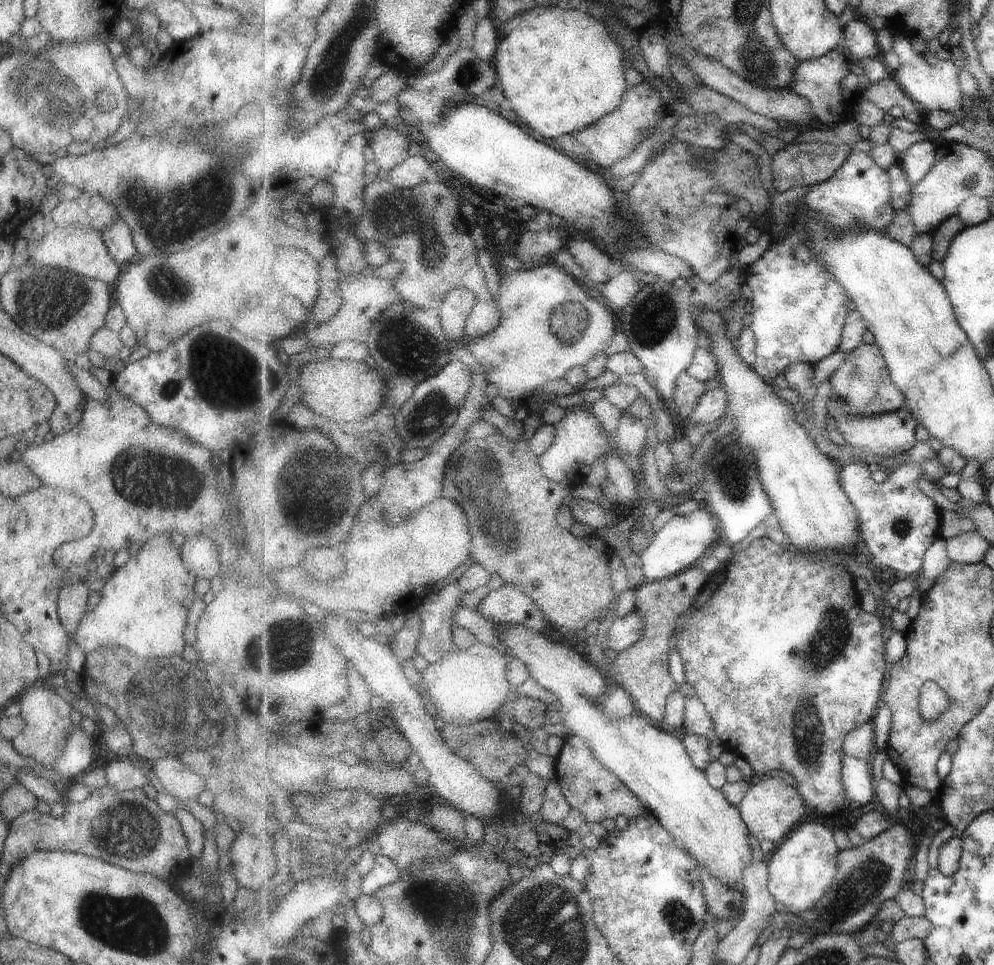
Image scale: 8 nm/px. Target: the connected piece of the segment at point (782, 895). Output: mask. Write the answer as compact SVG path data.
M810 815L768 856L769 892L788 909L790 914L801 914L815 909L816 904L825 896L838 873L840 848L836 843L835 832L817 822Z

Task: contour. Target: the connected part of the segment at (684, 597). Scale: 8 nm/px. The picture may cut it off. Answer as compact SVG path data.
M696 565L675 576L643 583L634 590L635 608L642 613L644 635L633 646L614 654L609 660L612 671L598 667L607 680L630 694L634 700L635 712L649 717L653 722L663 720L669 694L679 691L678 682L672 677L669 666L678 628L677 621L693 606L710 577L703 568Z

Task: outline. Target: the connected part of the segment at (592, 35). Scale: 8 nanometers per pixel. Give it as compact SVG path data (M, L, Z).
M562 5L537 7L499 26L498 47L493 58L506 105L520 116L529 128L545 138L582 131L600 118L619 110L623 94L629 89L625 78L623 50L611 30L587 12L565 9Z

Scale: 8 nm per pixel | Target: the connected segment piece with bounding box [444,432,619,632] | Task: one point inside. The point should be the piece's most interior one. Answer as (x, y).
(513, 507)

